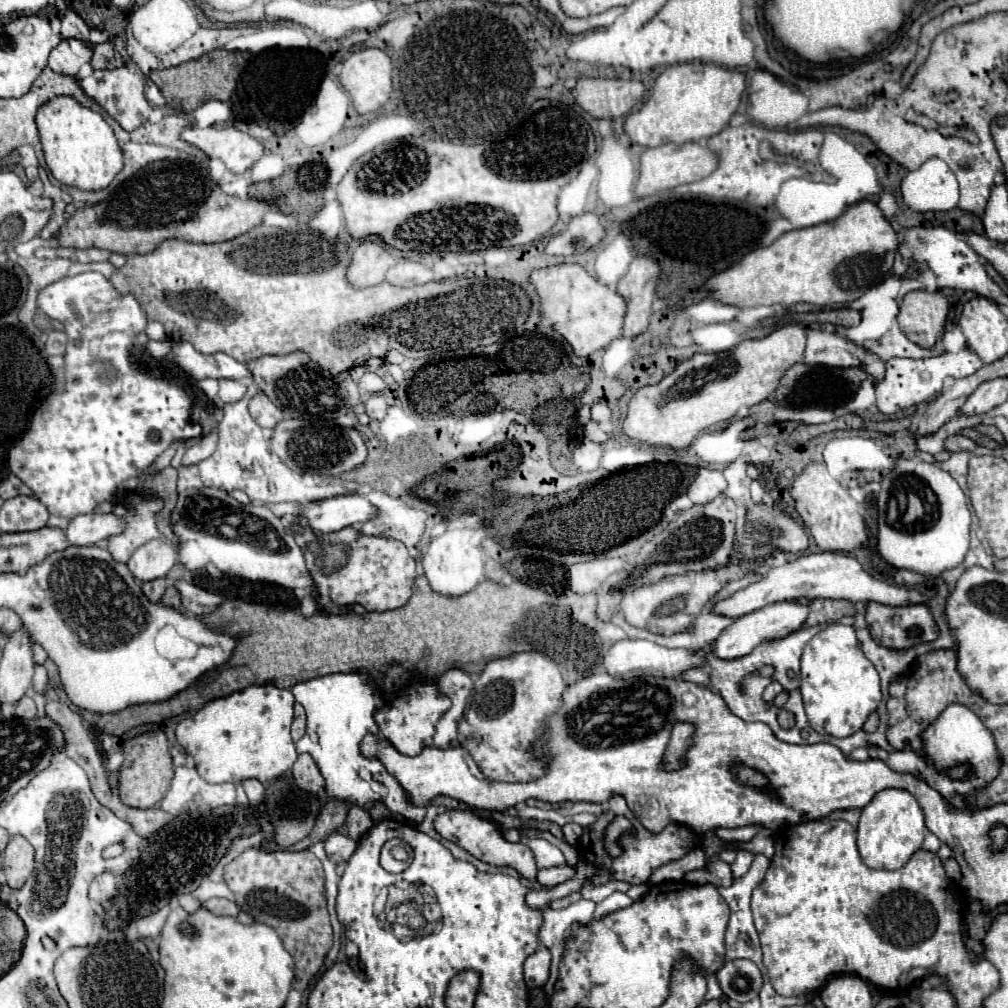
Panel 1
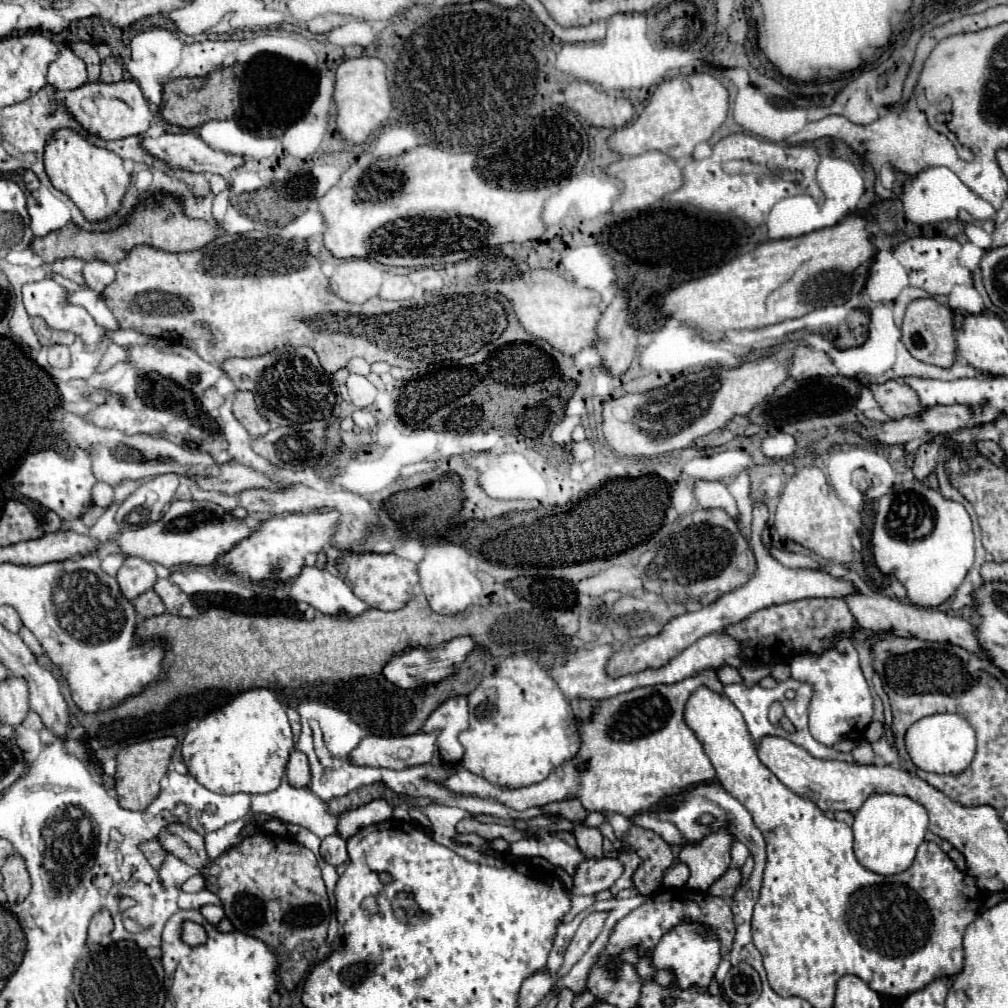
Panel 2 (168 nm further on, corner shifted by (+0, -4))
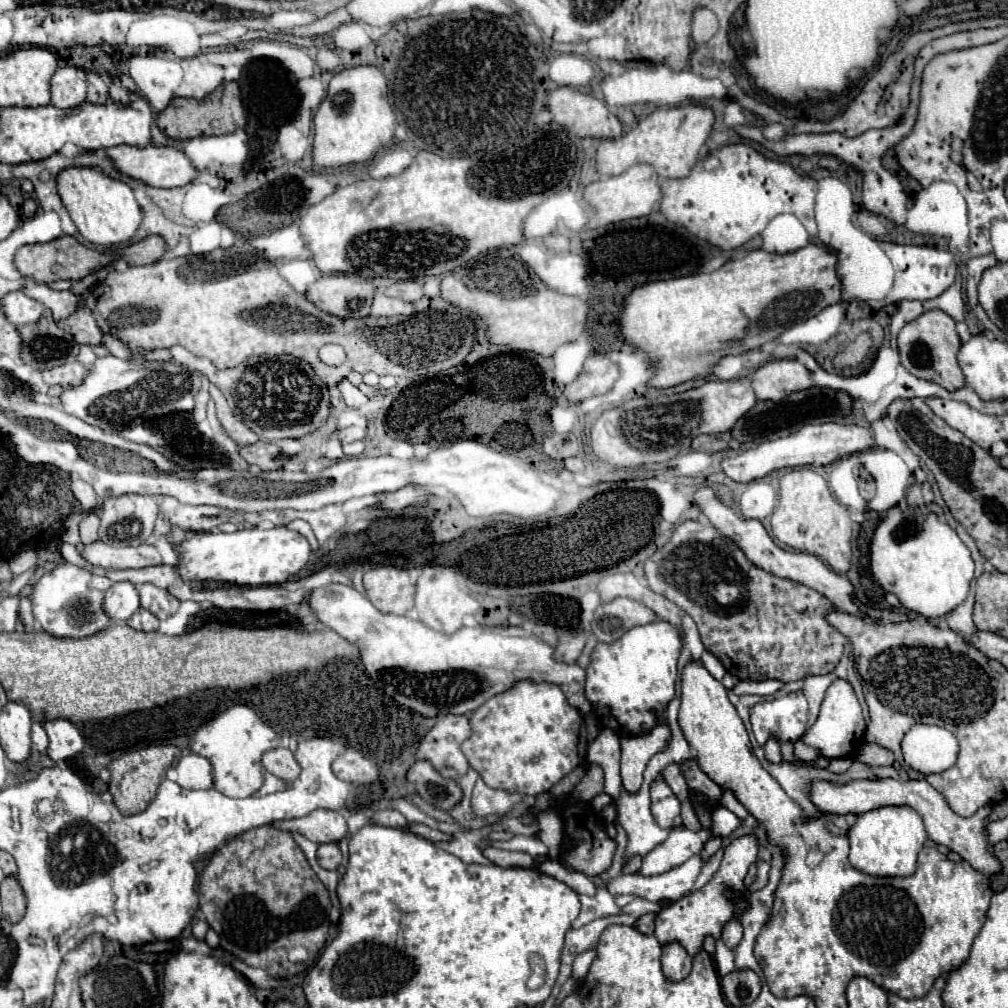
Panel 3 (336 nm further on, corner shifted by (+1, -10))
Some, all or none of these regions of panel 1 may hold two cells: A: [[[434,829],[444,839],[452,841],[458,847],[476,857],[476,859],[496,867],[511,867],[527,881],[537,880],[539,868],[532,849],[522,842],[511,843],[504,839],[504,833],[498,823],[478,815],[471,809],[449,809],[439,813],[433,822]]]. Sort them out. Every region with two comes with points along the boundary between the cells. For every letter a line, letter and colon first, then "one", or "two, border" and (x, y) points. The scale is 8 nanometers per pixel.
A: one

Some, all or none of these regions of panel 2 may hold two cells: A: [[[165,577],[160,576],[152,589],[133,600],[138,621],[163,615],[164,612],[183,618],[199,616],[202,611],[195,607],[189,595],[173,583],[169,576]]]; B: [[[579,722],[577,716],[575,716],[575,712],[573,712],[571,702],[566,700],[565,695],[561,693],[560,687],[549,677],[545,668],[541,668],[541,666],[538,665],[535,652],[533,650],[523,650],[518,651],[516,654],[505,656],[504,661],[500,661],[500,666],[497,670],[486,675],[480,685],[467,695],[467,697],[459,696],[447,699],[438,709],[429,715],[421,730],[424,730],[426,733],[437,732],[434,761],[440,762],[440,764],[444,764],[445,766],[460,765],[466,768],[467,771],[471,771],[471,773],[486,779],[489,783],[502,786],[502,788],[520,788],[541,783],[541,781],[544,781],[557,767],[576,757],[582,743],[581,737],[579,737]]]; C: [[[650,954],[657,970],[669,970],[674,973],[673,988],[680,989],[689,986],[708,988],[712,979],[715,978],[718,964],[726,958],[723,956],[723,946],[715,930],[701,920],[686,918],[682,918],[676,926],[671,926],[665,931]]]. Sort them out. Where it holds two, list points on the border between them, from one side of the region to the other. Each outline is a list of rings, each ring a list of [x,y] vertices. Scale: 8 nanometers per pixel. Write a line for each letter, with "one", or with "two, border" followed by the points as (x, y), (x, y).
A: two, border (152, 589), (163, 603), (166, 611)
B: two, border (466, 697), (468, 726), (458, 737), (463, 748), (460, 764)
C: one

